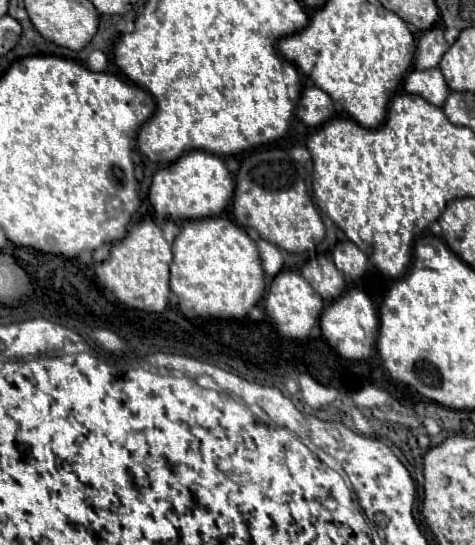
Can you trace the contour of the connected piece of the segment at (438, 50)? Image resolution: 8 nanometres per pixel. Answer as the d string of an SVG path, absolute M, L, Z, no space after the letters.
M433 27L433 29L425 31L425 35L417 43L415 69L423 71L423 69L437 67L447 49L449 49L449 45L443 39L443 29L441 27Z

